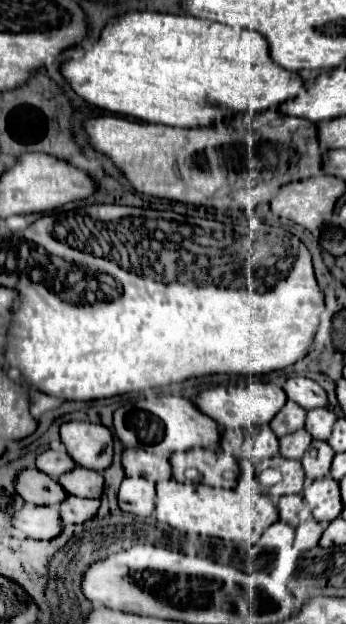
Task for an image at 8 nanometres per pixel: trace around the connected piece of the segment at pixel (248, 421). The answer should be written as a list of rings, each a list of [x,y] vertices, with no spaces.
[[[250,381],[246,387],[212,387],[202,391],[196,397],[196,405],[202,413],[212,417],[220,427],[226,429],[242,429],[242,427],[252,427],[252,425],[268,425],[274,415],[286,405],[288,397],[280,385],[270,385],[262,381]]]

